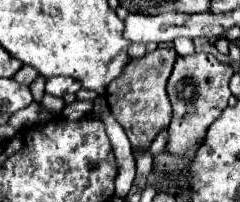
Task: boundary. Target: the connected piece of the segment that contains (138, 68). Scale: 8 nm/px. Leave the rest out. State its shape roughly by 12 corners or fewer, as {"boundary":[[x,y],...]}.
{"boundary":[[174,48],[132,60],[106,102],[132,148],[168,128]]}

